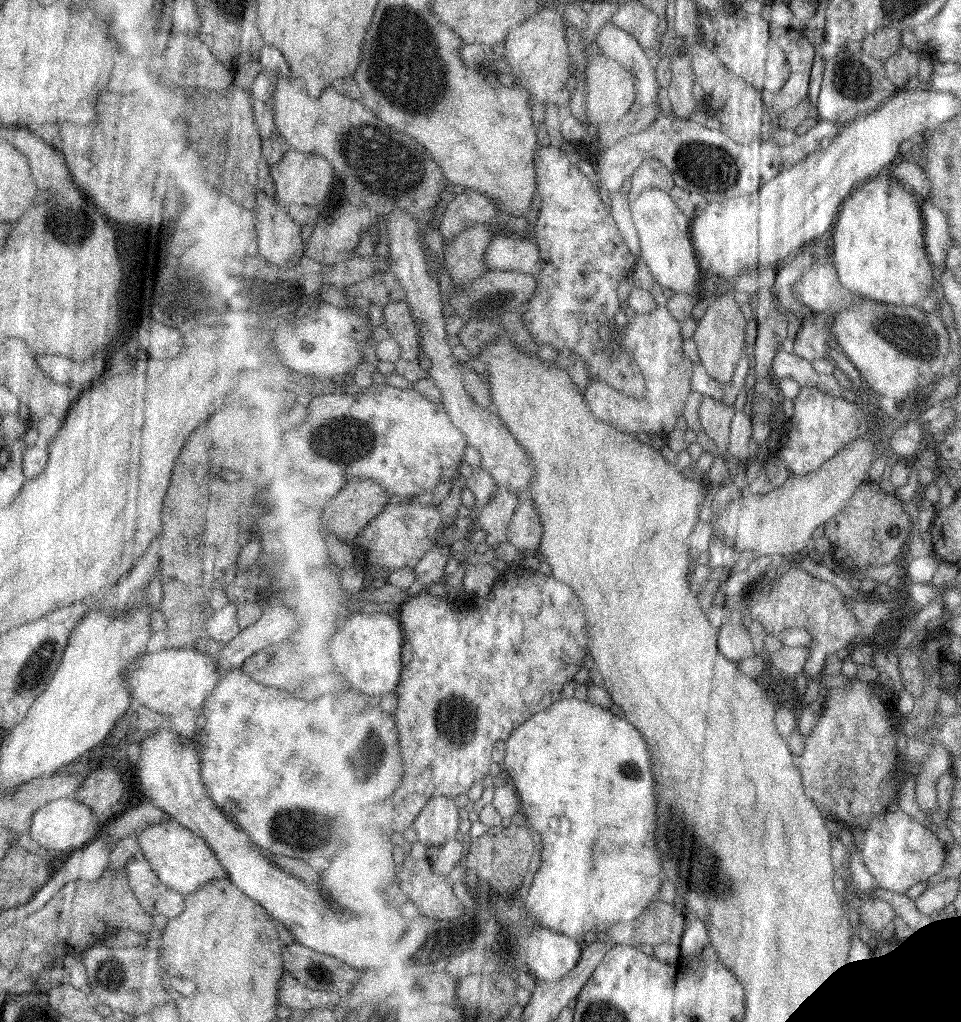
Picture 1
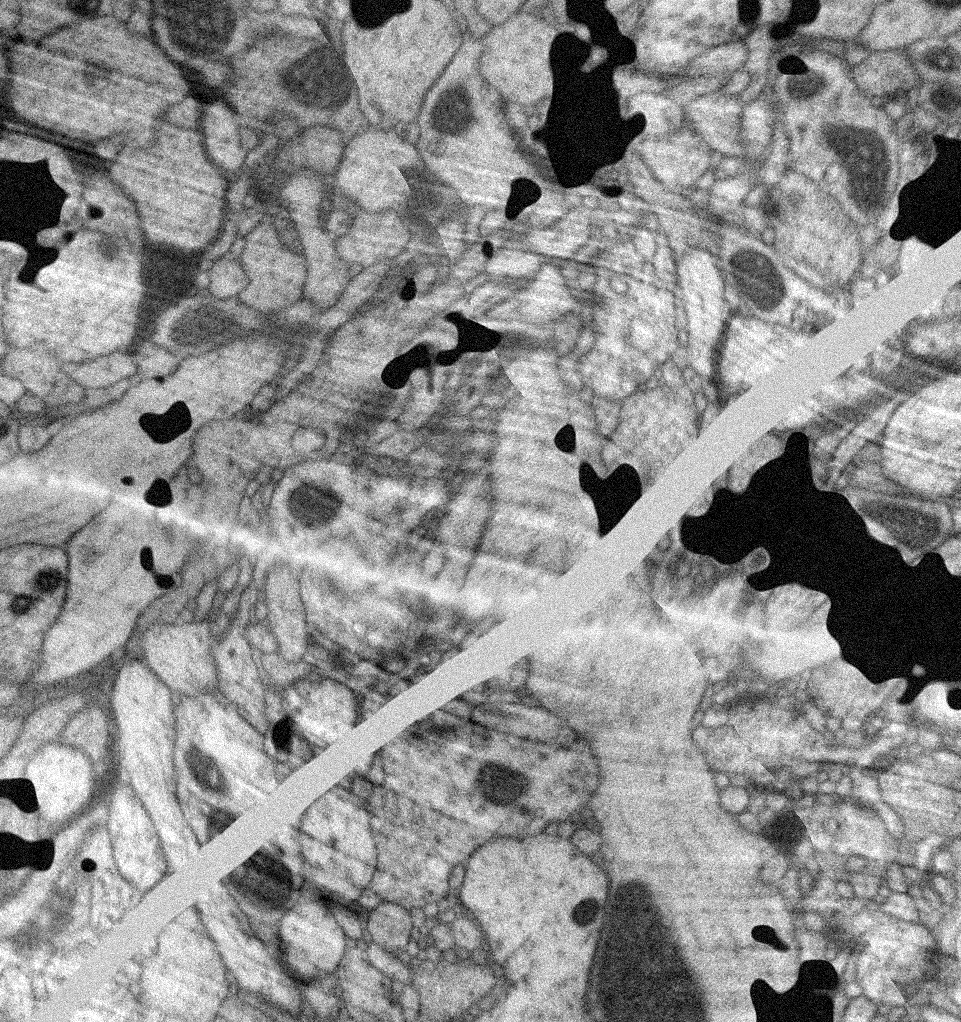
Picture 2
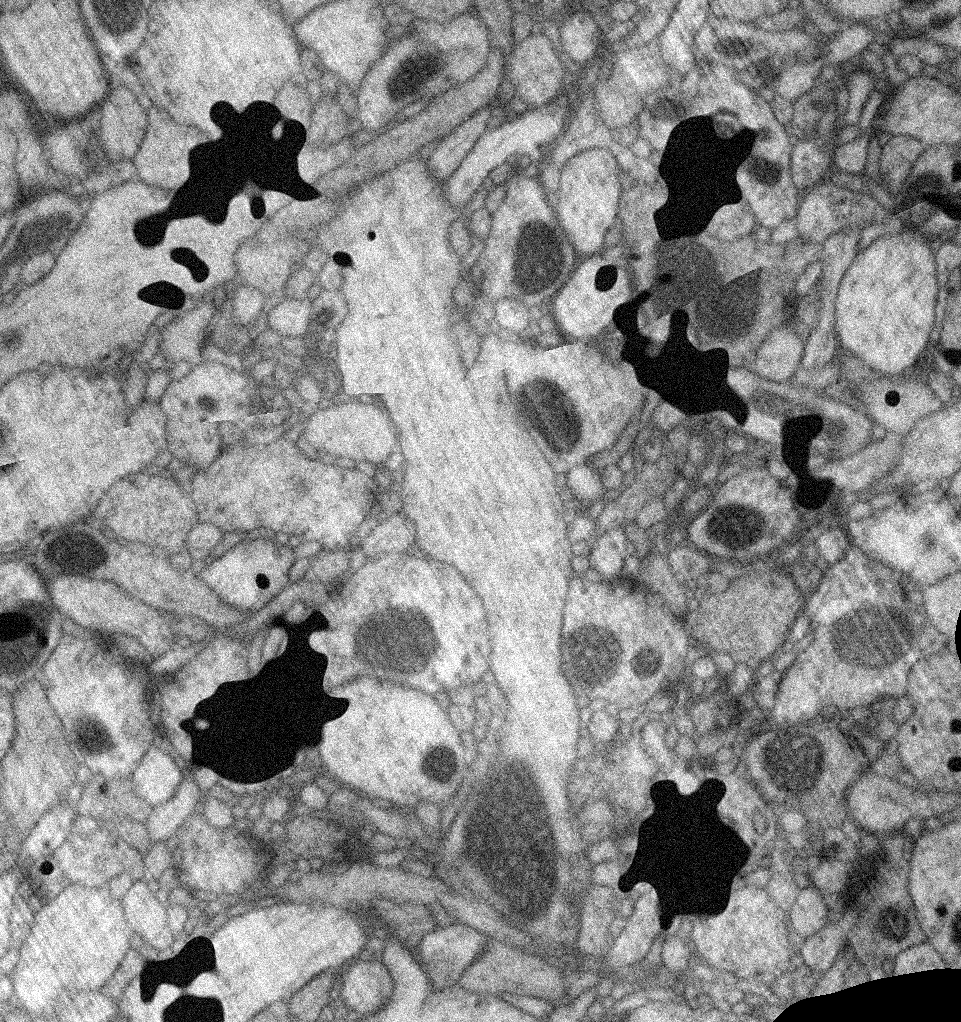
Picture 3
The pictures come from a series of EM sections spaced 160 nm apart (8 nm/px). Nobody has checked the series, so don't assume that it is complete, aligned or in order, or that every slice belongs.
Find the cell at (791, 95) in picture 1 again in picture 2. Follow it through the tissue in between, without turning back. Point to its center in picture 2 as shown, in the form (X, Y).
(914, 157)

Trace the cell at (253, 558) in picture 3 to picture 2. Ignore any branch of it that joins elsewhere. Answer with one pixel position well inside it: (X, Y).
(326, 717)

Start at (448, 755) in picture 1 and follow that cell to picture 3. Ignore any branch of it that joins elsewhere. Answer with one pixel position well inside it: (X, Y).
(417, 623)

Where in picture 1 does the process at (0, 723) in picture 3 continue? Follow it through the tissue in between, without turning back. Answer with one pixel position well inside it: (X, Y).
(183, 858)

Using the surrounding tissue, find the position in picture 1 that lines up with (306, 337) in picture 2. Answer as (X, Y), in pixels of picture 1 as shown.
(281, 277)

